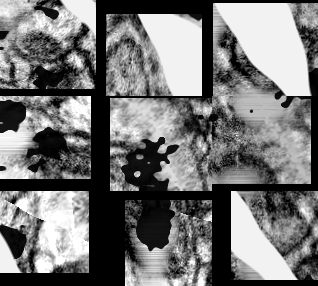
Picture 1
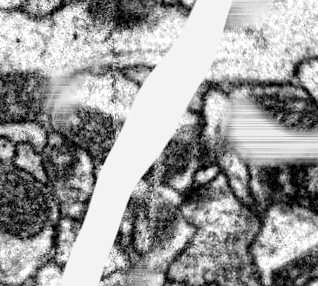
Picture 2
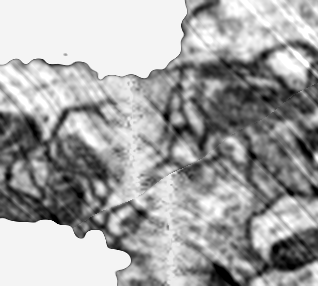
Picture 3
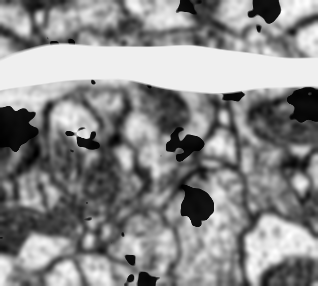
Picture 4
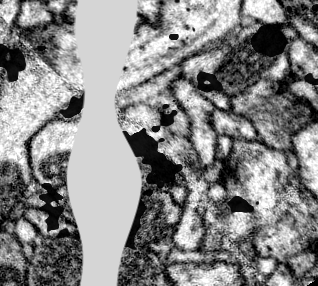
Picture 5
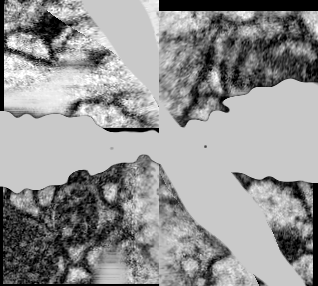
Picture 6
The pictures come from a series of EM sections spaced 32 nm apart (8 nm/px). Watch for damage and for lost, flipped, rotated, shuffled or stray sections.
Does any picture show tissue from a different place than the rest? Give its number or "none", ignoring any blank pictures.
none

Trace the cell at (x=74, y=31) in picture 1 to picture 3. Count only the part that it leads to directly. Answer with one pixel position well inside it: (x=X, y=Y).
(x=82, y=143)

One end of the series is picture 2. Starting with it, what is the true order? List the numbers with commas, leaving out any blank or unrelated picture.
2, 5, 3, 6, 4, 1

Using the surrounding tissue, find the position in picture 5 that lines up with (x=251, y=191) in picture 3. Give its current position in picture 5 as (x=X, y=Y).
(x=273, y=153)

